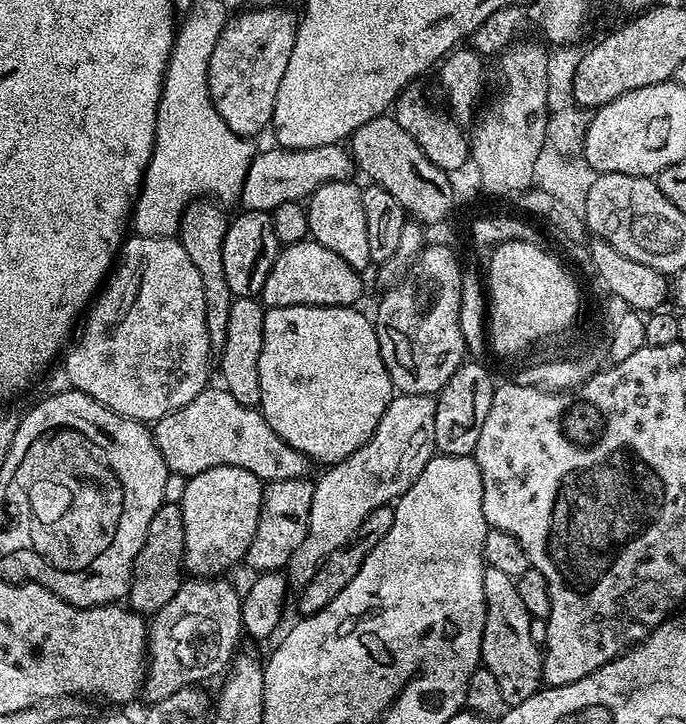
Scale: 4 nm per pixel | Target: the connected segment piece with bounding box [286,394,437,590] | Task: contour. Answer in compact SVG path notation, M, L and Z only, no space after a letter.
M396 394L386 406L386 414L378 422L374 434L354 454L350 454L342 462L325 467L324 472L312 485L312 501L310 502L310 518L308 533L302 538L302 546L294 550L290 558L286 575L293 589L301 590L318 574L322 562L334 554L343 544L348 544L360 532L360 527L370 513L379 508L391 505L400 499L401 494L410 490L410 486L418 478L418 474L437 455L434 442L434 412L436 396L426 394Z

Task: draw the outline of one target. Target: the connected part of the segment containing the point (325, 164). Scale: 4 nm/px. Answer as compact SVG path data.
M327 144L317 148L272 146L269 152L261 151L252 160L246 182L242 182L239 207L250 212L271 214L278 206L282 206L282 202L307 201L319 184L349 179L353 175L351 172L354 172L354 161L342 149L340 144Z

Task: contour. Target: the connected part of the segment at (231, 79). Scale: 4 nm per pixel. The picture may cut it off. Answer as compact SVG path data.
M275 6L270 8L249 9L246 12L236 15L236 13L227 21L224 28L220 31L218 42L215 43L214 51L210 56L210 70L208 71L208 85L210 86L210 102L214 102L214 110L222 114L222 122L234 130L234 134L245 138L259 137L259 132L269 127L272 123L274 114L274 98L278 98L278 86L282 86L282 74L286 74L286 62L293 53L294 38L296 37L297 21L293 19L288 12L282 12L281 7Z

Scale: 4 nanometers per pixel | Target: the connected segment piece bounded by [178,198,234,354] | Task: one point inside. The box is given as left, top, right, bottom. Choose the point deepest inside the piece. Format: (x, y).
(203, 226)

